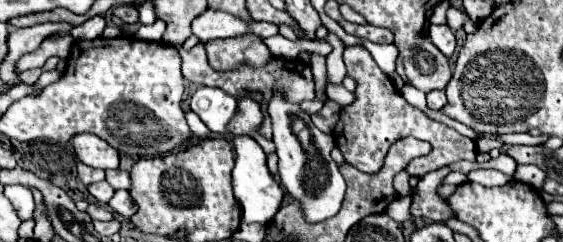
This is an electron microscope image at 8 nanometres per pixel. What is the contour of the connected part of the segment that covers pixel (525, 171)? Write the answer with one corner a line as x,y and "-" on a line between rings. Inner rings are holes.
518,165
513,178
529,184
535,189
540,189
546,178
546,174
535,165

